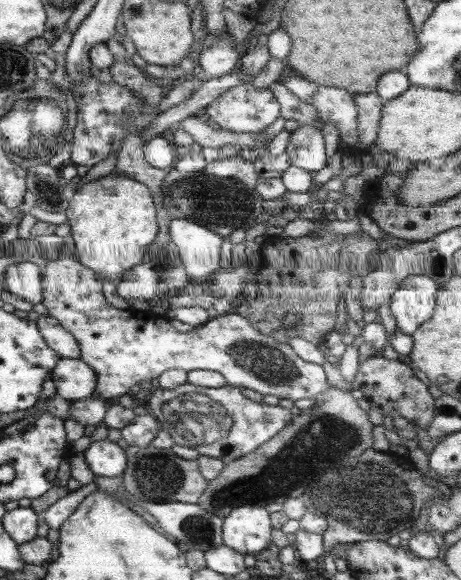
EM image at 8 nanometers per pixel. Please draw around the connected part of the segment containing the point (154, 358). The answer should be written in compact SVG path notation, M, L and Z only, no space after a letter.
M61 258L46 261L40 268L41 303L46 308L48 316L54 317L66 332L72 333L74 340L80 345L80 361L97 375L96 388L92 398L110 400L115 396L126 394L130 386L152 380L162 375L162 372L179 369L184 372L194 370L210 370L220 373L225 384L236 388L250 388L262 396L276 396L296 402L302 398L314 400L329 384L326 382L323 369L320 365L302 361L289 344L274 340L266 336L250 324L249 320L239 314L224 313L208 319L203 325L197 326L188 332L176 332L162 315L148 314L148 311L136 311L132 308L118 309L108 305L100 291L101 281L93 269L78 264L72 258Z

